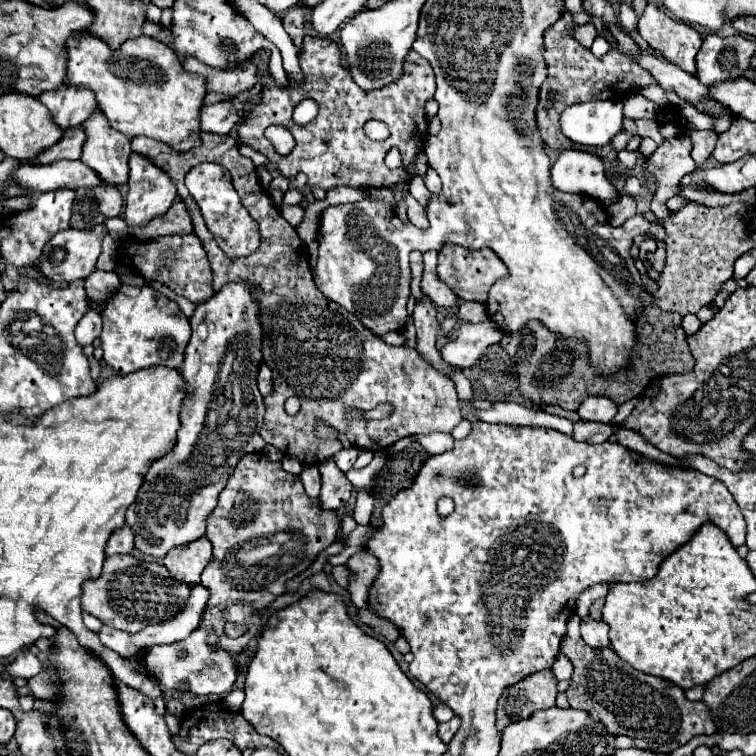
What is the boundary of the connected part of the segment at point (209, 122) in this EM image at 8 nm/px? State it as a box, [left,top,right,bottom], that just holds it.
[200,101,238,135]

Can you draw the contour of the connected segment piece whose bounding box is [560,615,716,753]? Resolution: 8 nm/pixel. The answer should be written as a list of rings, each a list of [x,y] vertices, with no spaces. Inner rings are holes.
[[[578,615],[568,619],[568,631],[562,639],[560,651],[574,663],[572,683],[566,691],[570,707],[588,709],[596,721],[600,719],[608,725],[610,733],[632,737],[636,747],[656,753],[670,753],[686,745],[696,735],[716,733],[712,711],[704,701],[688,701],[682,687],[634,669],[616,657],[612,649],[588,647],[580,637]]]

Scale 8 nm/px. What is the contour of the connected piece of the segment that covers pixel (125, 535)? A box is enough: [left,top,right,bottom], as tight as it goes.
[106,525,134,555]

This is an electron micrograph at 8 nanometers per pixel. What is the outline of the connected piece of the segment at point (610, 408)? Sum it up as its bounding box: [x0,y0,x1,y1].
[578,395,618,423]

